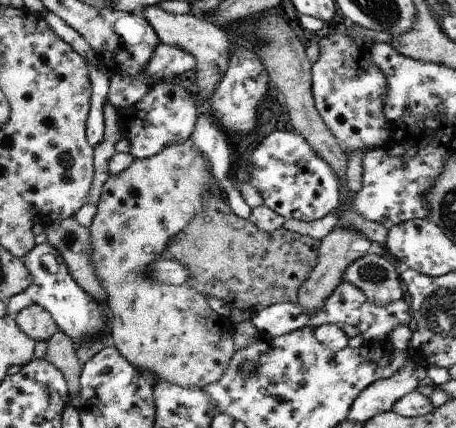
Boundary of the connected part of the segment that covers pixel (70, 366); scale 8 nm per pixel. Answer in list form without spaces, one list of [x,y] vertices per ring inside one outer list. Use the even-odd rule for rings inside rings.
[[[58,330],[47,341],[47,353],[44,356],[53,366],[56,366],[64,373],[68,381],[68,389],[71,391],[71,404],[81,412],[80,376],[82,366],[78,362],[73,342],[65,336],[64,332]]]

